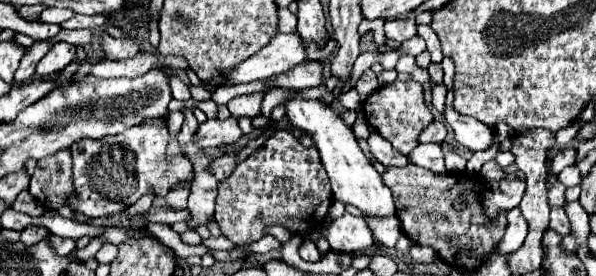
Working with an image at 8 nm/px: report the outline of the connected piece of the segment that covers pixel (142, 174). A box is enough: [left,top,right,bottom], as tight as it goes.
[71,119,193,217]

